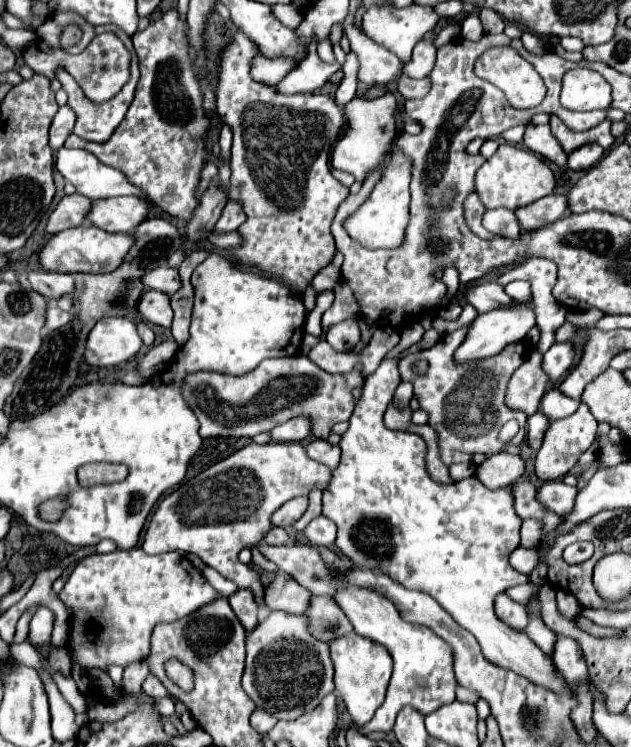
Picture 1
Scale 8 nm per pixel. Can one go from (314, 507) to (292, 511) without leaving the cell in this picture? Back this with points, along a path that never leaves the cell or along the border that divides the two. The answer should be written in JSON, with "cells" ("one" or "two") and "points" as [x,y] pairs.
{"cells":"two","points":[[292,529],[293,525],[302,517],[302,514],[304,514],[304,512],[308,509],[308,497]]}

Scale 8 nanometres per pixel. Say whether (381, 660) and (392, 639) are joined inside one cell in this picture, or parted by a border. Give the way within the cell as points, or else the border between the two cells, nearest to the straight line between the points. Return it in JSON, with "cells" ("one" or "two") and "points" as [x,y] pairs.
{"cells":"two","points":[[354,631],[360,634],[360,636],[365,636],[385,646],[393,658],[393,672],[387,689],[386,699],[374,714]]}

